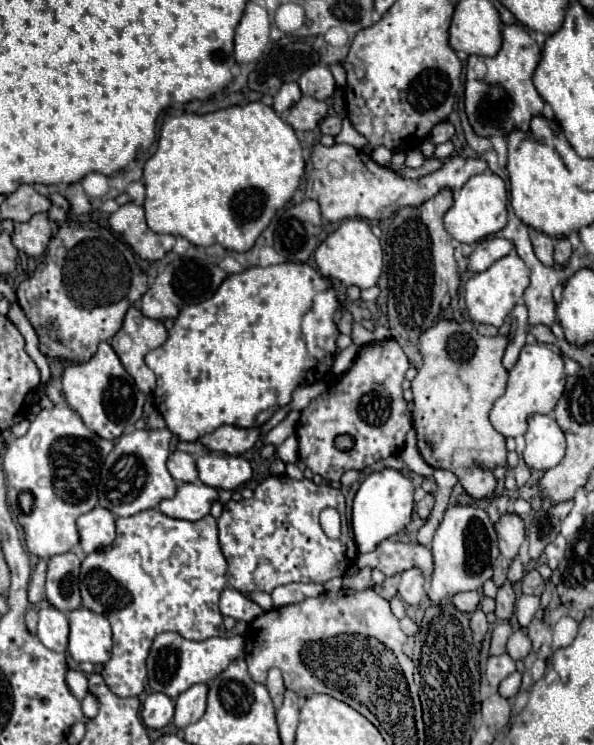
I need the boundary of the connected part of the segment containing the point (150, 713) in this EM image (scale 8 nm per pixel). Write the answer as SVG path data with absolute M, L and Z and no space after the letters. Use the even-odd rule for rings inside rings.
M150 694L140 710L146 728L164 728L174 716L174 702L162 694Z

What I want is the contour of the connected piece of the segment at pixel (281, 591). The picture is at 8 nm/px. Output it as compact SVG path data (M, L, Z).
M286 584L286 586L278 586L272 590L272 600L274 606L288 606L288 604L296 604L304 598L312 598L312 596L320 596L324 592L322 584Z

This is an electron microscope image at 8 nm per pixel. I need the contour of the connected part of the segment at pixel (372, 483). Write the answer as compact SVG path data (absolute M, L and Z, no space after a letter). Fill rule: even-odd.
M384 468L364 478L352 504L352 532L360 552L374 552L382 540L396 536L400 530L404 530L410 524L410 516L414 508L412 494L414 494L412 482L398 470Z

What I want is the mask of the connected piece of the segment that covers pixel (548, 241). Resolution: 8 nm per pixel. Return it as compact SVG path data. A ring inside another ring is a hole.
M538 232L534 238L532 238L532 244L534 244L534 252L538 256L538 260L544 264L544 266L552 266L554 264L554 240L542 232Z

